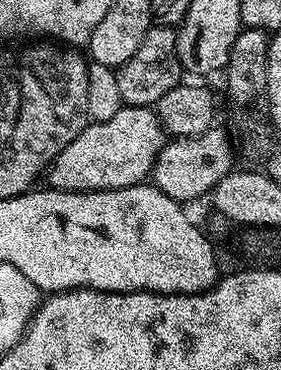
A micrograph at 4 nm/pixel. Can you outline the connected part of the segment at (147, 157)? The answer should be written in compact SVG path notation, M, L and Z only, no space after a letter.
M123 106L110 121L92 121L58 153L46 172L47 186L54 191L113 191L141 186L151 176L156 158L166 142L166 132L152 107Z

